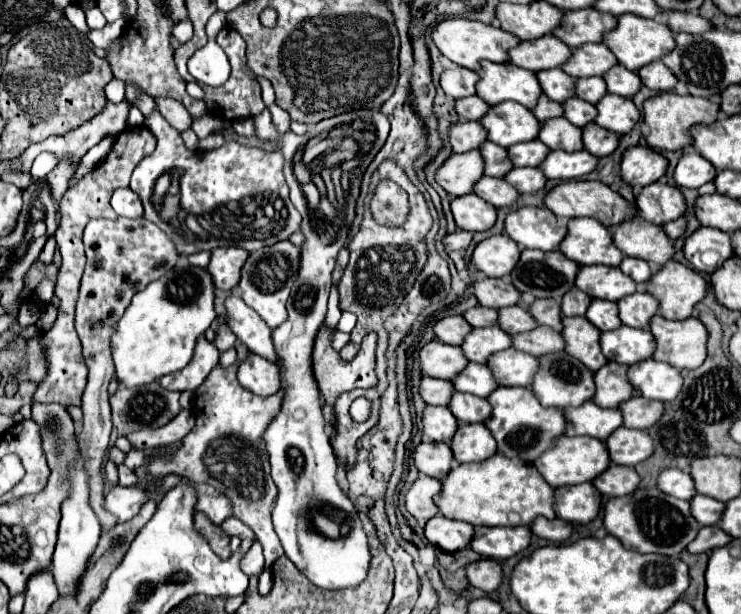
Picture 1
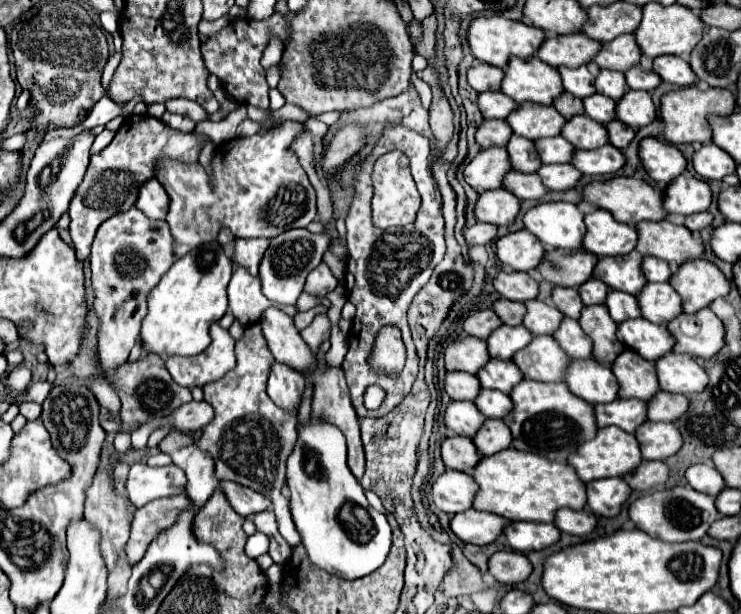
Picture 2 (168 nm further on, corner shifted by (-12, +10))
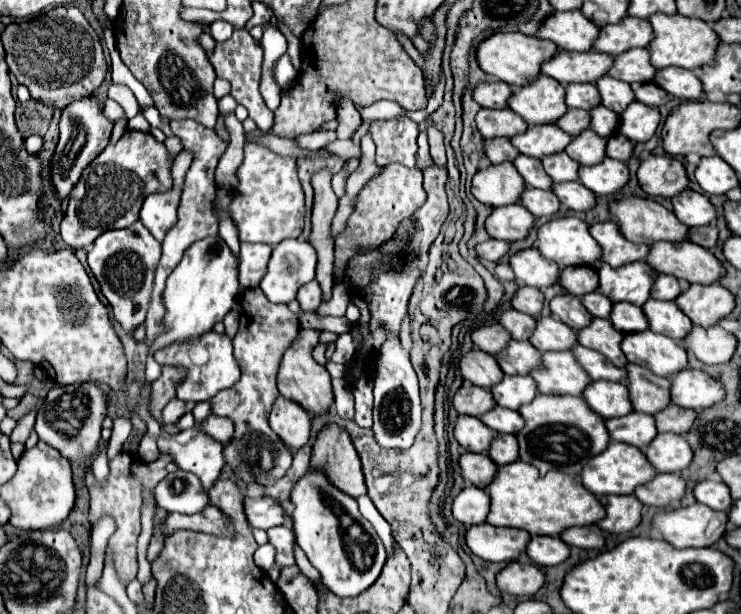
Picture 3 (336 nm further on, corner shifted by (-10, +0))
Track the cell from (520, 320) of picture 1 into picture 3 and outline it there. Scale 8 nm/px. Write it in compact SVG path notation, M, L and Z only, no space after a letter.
M548 316L548 318L538 318L538 324L530 338L530 344L534 348L538 348L540 352L570 350L574 344L578 344L578 338L570 326Z

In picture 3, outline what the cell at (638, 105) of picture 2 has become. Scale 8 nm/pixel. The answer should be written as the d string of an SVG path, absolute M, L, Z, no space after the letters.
M632 102L620 114L620 132L630 138L634 144L648 142L660 124L658 108L650 108L642 102Z

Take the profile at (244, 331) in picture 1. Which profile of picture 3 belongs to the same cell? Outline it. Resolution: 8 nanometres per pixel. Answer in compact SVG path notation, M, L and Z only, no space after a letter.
M300 330L298 338L292 342L292 346L284 352L282 364L280 364L280 372L278 372L278 390L286 400L294 400L296 404L300 404L306 412L320 416L324 412L328 412L334 394L332 394L332 384L330 384L330 374L324 366L320 366L318 362L314 362L312 358L312 348L318 344L318 330Z

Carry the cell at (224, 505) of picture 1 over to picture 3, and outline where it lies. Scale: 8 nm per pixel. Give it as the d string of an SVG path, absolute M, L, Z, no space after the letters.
M262 496L262 498L246 498L244 510L248 516L248 522L252 528L270 530L274 526L282 526L286 520L286 514L278 500Z

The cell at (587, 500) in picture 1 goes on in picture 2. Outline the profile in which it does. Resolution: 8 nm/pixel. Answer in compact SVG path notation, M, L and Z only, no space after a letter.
M602 478L586 484L588 508L596 516L616 516L630 494L630 486L622 478Z

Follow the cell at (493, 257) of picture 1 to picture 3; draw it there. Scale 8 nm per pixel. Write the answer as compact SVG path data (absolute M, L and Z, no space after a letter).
M536 248L520 250L510 258L510 266L514 268L516 280L524 286L548 288L558 282L560 266L546 260Z

